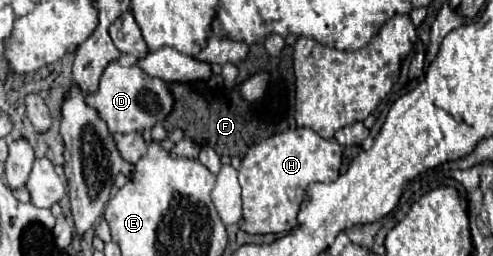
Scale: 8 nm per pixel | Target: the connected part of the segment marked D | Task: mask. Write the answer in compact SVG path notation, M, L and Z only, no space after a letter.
M112 61L100 77L98 91L86 95L86 105L98 111L100 119L106 121L110 133L142 133L144 129L152 129L156 121L166 119L166 115L172 111L174 99L162 79L144 75L144 71L140 71L136 65L124 67L118 61Z

